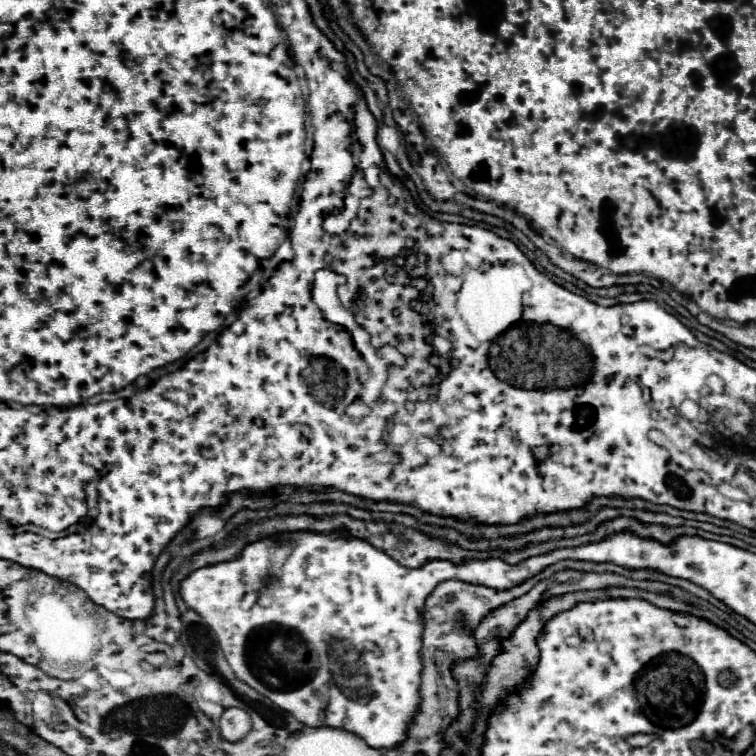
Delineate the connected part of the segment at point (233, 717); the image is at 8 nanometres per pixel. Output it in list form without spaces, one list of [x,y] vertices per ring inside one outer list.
[[[226,709],[220,717],[220,731],[226,741],[240,741],[252,727],[250,715],[242,709]]]

